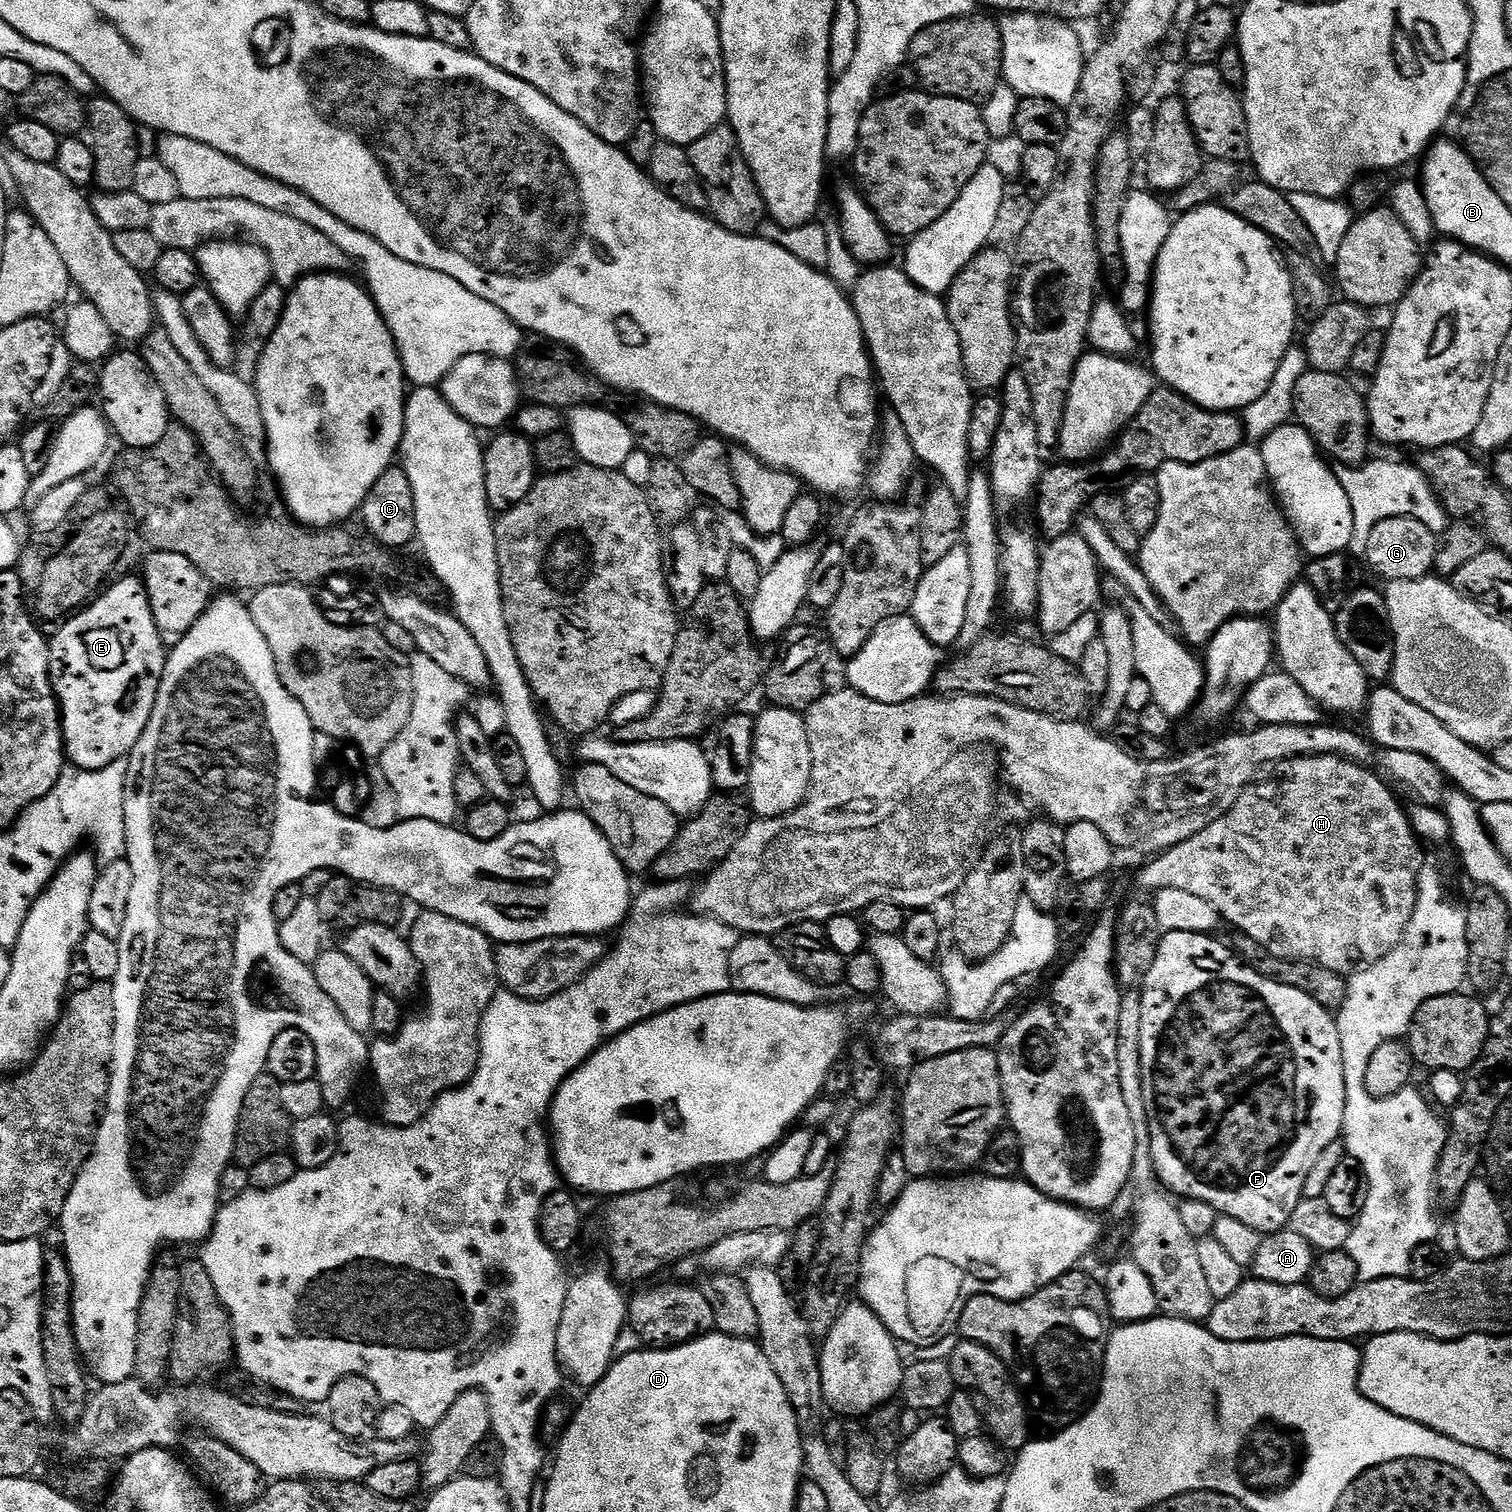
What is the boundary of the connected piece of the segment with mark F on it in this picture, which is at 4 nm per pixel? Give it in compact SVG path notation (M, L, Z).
M1166 932L1160 937L1154 966L1146 974L1142 1002L1142 1094L1146 1098L1146 1118L1150 1134L1150 1154L1161 1184L1176 1198L1210 1202L1216 1213L1238 1218L1262 1234L1283 1232L1294 1214L1294 1206L1304 1199L1304 1187L1310 1170L1330 1142L1341 1139L1346 1114L1346 1078L1342 1070L1342 1042L1336 1016L1318 1006L1310 994L1274 982L1249 968L1227 943L1219 944L1203 932Z

